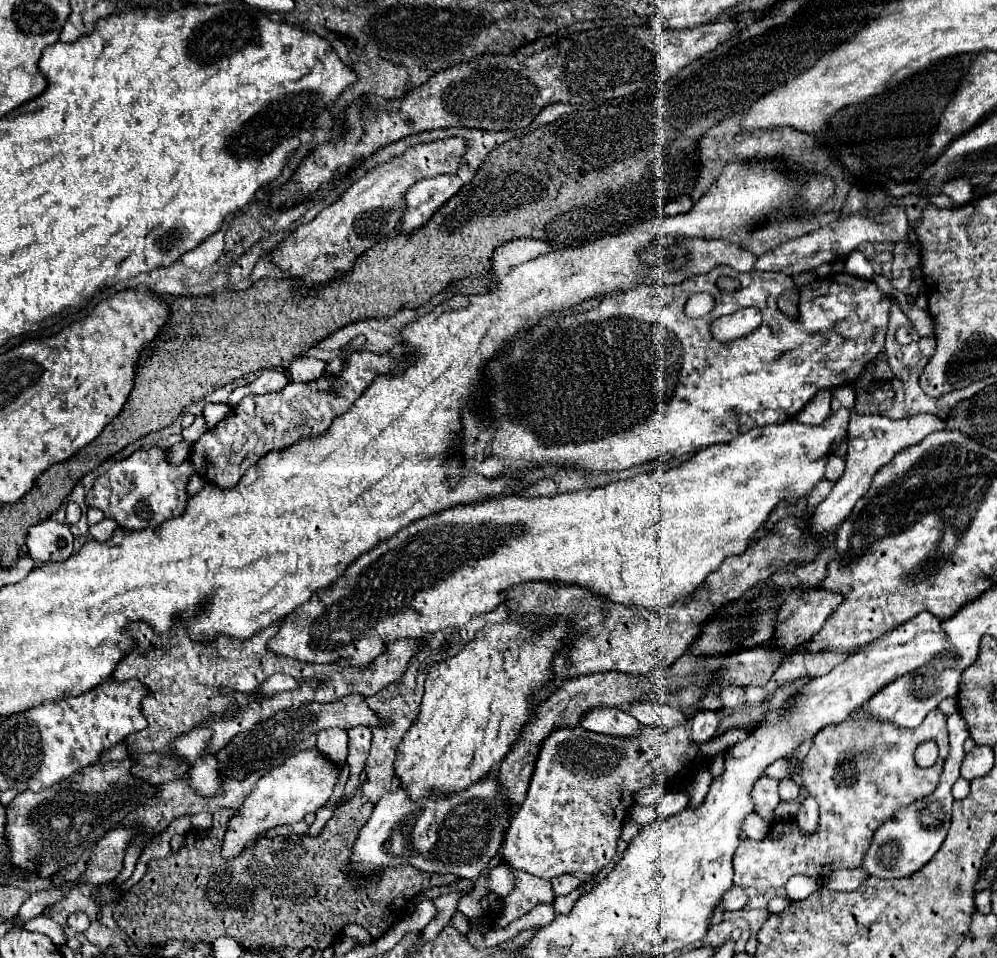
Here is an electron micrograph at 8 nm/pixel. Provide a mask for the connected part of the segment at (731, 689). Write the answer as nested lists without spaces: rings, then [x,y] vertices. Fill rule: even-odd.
[[[728,686],[720,692],[720,700],[724,702],[724,708],[732,710],[744,704],[744,688],[742,686]]]

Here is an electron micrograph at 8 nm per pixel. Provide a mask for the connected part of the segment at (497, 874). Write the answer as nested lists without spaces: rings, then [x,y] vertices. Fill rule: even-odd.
[[[504,864],[494,866],[488,874],[488,886],[492,894],[498,894],[498,896],[508,894],[508,890],[512,890],[512,872]]]

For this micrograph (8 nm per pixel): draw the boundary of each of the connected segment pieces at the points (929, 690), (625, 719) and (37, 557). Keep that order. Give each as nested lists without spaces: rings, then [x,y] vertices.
[[[922,666],[916,672],[904,674],[902,678],[898,678],[896,682],[884,686],[874,698],[868,700],[868,704],[864,704],[860,710],[856,712],[870,712],[872,716],[880,718],[880,720],[888,720],[896,726],[904,726],[904,728],[916,728],[922,724],[922,720],[926,718],[926,714],[934,708],[938,708],[938,704],[948,698],[954,696],[958,692],[958,684],[960,684],[960,670],[942,670],[938,672],[932,666]]]
[[[596,708],[592,710],[592,714],[584,714],[580,726],[588,732],[606,734],[606,736],[618,736],[618,738],[640,736],[640,724],[636,722],[636,718],[616,708]]]
[[[44,520],[28,530],[26,554],[34,562],[64,562],[72,556],[74,536],[66,524]]]

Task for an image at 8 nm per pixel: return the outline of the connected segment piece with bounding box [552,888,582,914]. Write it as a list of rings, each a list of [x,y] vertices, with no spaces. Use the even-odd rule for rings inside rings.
[[[578,888],[576,892],[572,892],[572,894],[568,894],[568,896],[554,898],[554,902],[552,902],[552,906],[554,906],[554,912],[556,912],[556,914],[568,914],[568,912],[572,910],[574,902],[576,902],[580,896],[582,896],[582,888]]]

